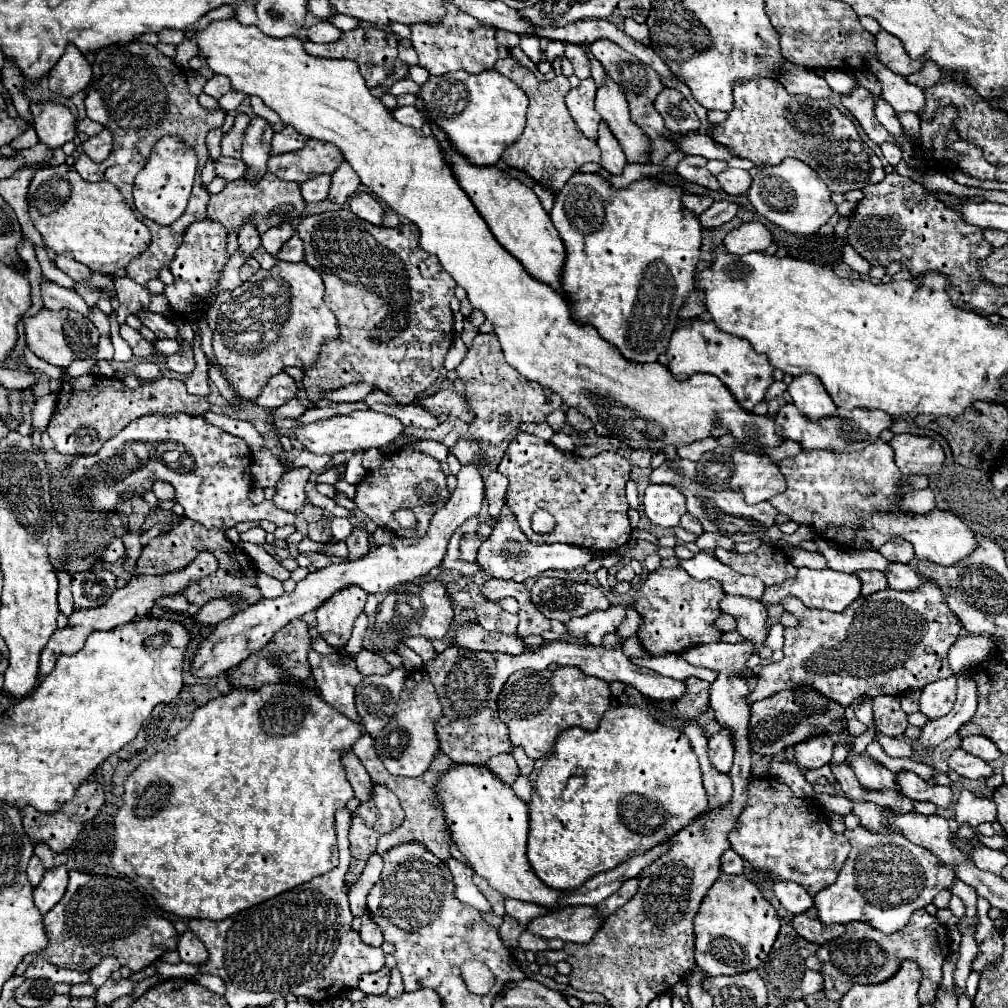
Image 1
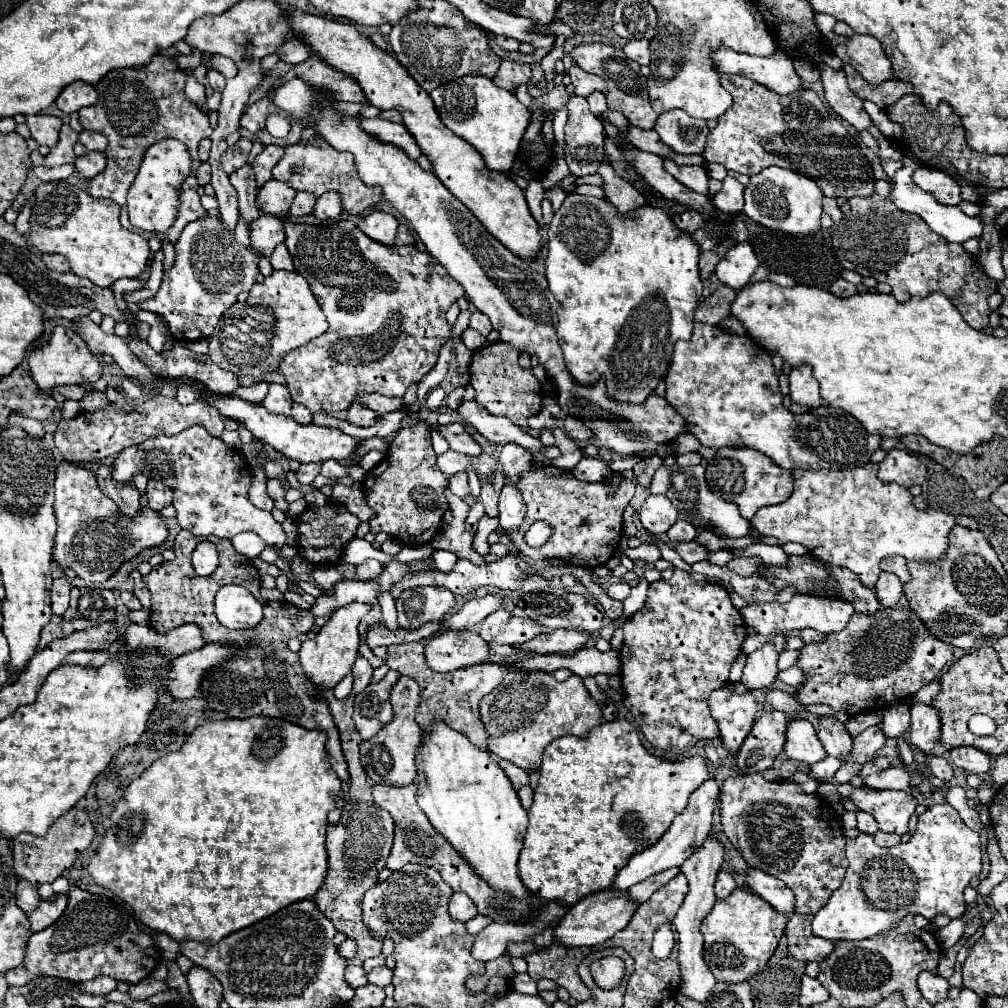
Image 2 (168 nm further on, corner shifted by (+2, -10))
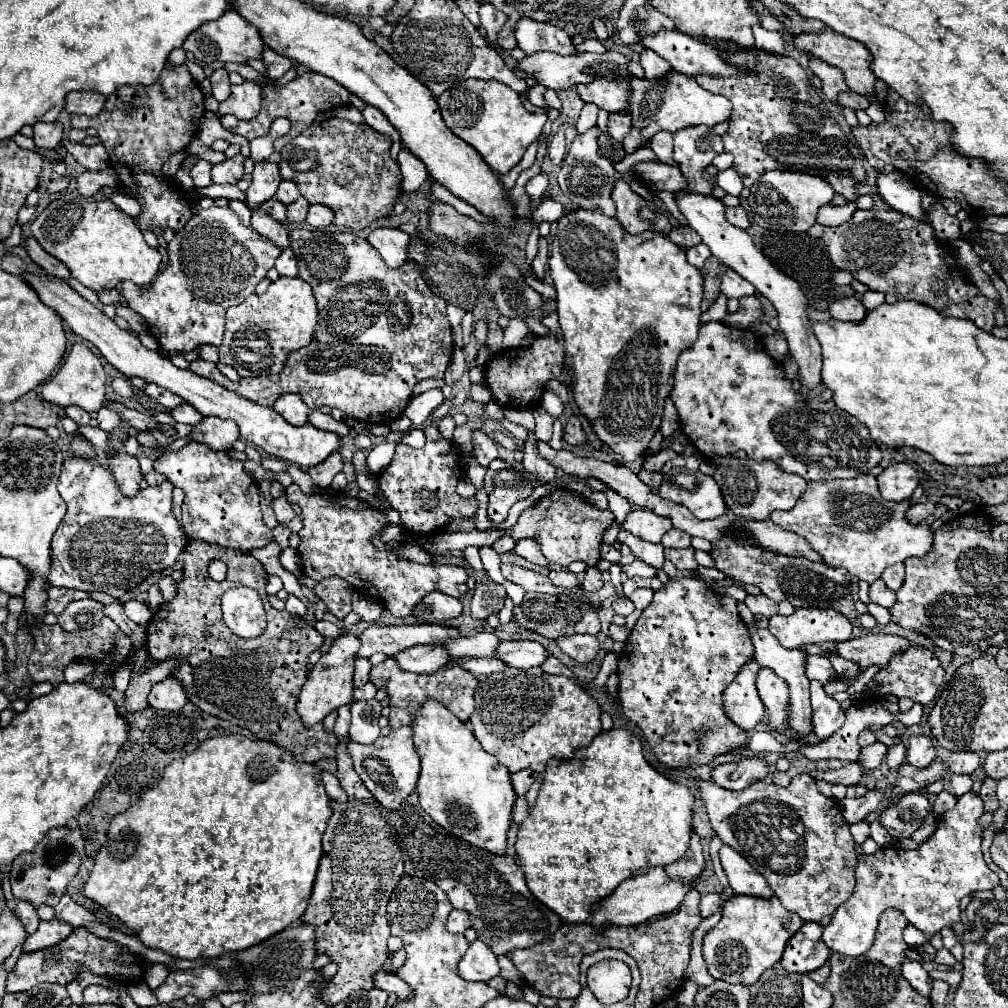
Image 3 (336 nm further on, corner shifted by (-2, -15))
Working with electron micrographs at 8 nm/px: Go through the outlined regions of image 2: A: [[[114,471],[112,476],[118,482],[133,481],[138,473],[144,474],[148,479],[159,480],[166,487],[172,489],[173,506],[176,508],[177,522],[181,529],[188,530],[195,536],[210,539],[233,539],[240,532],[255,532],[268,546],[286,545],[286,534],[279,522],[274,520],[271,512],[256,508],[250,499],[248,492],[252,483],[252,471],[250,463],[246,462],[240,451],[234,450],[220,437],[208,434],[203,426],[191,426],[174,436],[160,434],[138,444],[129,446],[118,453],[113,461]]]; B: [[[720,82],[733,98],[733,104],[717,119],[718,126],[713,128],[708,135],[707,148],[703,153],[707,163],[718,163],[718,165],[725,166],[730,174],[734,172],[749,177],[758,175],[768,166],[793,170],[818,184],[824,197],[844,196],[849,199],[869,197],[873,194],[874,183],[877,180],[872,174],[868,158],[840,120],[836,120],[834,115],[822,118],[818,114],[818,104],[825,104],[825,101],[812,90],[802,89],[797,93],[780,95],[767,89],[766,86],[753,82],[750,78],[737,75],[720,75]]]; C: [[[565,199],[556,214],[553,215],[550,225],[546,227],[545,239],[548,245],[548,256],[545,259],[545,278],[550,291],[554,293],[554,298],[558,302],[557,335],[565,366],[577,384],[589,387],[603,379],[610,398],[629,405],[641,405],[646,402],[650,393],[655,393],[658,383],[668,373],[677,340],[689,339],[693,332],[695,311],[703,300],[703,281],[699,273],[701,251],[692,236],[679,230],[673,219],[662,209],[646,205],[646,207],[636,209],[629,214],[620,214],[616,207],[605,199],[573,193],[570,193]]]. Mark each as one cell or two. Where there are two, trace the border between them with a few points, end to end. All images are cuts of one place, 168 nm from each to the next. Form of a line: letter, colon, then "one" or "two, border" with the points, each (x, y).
A: one
B: one
C: one

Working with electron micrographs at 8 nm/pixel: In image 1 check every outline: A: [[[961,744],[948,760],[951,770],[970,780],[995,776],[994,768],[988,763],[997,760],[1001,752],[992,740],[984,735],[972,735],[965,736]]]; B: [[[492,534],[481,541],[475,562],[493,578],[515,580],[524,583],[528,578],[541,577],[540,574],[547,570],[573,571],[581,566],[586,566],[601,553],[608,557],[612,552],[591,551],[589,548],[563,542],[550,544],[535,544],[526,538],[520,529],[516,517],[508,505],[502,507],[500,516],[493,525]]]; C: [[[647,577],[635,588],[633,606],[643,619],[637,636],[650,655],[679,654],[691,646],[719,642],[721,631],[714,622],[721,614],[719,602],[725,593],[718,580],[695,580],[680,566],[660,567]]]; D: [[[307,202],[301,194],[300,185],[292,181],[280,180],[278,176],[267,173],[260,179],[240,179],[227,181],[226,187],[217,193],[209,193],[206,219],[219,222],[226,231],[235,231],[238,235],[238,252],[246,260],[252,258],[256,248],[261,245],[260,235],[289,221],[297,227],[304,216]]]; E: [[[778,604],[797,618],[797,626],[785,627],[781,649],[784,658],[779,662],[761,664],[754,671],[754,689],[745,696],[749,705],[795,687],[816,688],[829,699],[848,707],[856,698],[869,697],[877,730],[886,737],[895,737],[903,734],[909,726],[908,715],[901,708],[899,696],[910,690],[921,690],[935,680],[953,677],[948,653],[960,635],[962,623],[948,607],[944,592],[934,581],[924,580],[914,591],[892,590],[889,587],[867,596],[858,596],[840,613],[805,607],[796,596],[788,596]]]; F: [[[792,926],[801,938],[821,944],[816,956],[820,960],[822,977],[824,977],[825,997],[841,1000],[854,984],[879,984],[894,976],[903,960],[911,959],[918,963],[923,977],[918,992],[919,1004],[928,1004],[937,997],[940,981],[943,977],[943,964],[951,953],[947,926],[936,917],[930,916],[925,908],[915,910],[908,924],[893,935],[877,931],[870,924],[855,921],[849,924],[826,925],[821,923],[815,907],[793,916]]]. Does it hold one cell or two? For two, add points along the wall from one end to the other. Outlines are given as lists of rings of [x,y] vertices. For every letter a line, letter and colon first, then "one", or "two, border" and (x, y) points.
A: two, border (961, 747), (975, 755), (988, 762)
B: one
C: one
D: two, border (237, 233), (247, 221), (255, 228), (259, 235)
E: two, border (898, 697), (879, 693), (871, 698)
F: two, border (845, 925), (844, 930), (839, 935), (821, 944)

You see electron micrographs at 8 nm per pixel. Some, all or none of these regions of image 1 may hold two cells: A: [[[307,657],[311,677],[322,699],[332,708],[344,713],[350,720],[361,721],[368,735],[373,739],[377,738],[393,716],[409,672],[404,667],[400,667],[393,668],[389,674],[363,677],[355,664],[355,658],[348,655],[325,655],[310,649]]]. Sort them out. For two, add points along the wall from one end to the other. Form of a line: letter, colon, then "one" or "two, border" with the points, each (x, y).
A: two, border (363, 677), (354, 687), (354, 707), (360, 720)

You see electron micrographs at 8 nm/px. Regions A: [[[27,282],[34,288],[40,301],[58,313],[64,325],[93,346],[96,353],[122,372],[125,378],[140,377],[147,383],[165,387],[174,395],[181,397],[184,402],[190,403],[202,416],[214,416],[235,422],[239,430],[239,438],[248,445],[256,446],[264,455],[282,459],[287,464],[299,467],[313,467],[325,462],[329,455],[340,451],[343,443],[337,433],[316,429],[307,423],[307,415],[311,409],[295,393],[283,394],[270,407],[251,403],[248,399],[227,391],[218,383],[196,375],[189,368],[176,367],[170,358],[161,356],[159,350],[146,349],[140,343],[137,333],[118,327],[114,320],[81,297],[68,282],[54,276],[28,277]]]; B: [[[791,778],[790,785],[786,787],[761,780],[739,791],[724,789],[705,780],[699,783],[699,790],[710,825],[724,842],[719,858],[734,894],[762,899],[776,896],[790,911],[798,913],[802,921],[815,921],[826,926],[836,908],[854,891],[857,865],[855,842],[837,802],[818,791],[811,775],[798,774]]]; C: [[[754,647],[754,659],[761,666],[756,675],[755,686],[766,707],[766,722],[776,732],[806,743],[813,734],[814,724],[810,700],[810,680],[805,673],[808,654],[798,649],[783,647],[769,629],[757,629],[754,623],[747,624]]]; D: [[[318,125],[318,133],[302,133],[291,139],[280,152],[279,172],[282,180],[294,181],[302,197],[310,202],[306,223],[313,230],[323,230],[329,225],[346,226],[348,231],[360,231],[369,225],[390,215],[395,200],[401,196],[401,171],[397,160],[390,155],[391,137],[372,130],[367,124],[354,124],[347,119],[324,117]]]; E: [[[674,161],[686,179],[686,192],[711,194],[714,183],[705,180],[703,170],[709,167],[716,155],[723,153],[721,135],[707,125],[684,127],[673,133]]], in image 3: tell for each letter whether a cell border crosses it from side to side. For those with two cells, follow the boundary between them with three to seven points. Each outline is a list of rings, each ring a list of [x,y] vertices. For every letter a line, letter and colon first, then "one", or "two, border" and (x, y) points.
A: two, border (270, 406), (289, 422), (296, 425), (306, 423)
B: two, border (723, 845), (726, 844), (737, 851), (760, 873), (775, 895)
C: two, border (761, 666), (771, 668), (785, 682), (788, 688), (785, 720), (796, 738)
D: two, border (310, 204), (325, 204), (334, 214), (333, 222)
E: one

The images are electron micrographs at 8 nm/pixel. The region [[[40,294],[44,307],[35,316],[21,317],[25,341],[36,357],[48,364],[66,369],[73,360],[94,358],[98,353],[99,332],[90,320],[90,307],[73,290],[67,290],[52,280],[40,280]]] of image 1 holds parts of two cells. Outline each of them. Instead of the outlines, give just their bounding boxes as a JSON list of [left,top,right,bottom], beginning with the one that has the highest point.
[[40,277,90,317],[21,307,99,369]]

